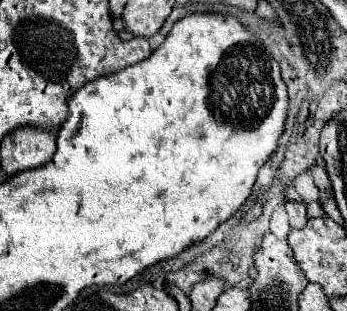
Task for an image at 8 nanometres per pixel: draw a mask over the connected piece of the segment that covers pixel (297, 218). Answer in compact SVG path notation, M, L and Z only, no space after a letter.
M288 199L284 207L286 207L286 213L290 217L290 227L292 229L298 229L298 227L302 227L306 223L306 203L304 201Z

